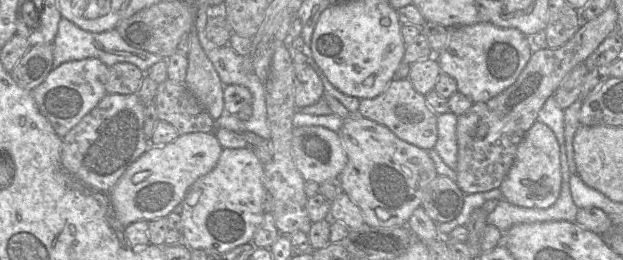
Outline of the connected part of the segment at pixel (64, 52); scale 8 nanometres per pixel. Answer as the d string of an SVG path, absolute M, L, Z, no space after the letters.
M63 16L58 23L58 30L52 45L54 68L67 61L81 60L85 58L97 58L108 67L118 62L129 62L136 65L143 72L145 72L153 64L163 59L163 57L157 54L130 46L122 38L116 28L99 33L89 32L81 29Z

